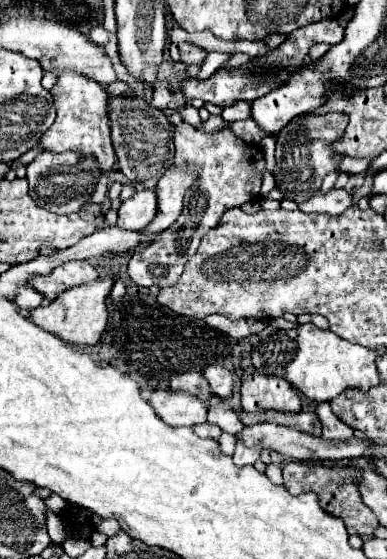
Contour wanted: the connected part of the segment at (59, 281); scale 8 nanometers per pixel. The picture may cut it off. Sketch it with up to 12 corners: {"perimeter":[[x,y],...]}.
{"perimeter":[[66,261],[30,287],[54,301],[58,293],[88,283],[98,271],[88,261]]}

